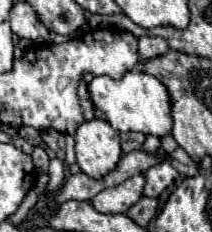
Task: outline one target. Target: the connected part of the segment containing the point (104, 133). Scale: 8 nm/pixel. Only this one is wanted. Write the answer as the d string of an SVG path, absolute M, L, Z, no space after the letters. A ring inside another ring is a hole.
M104 119L82 121L76 129L76 163L90 177L104 177L122 157L118 131Z

